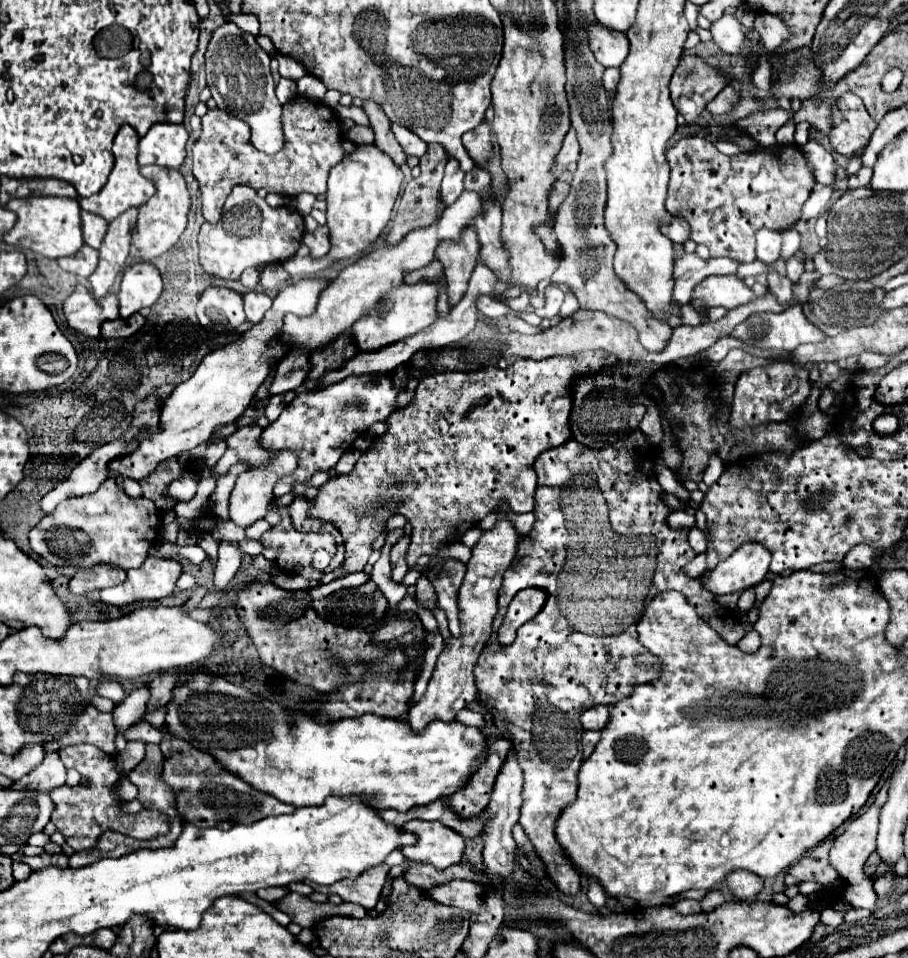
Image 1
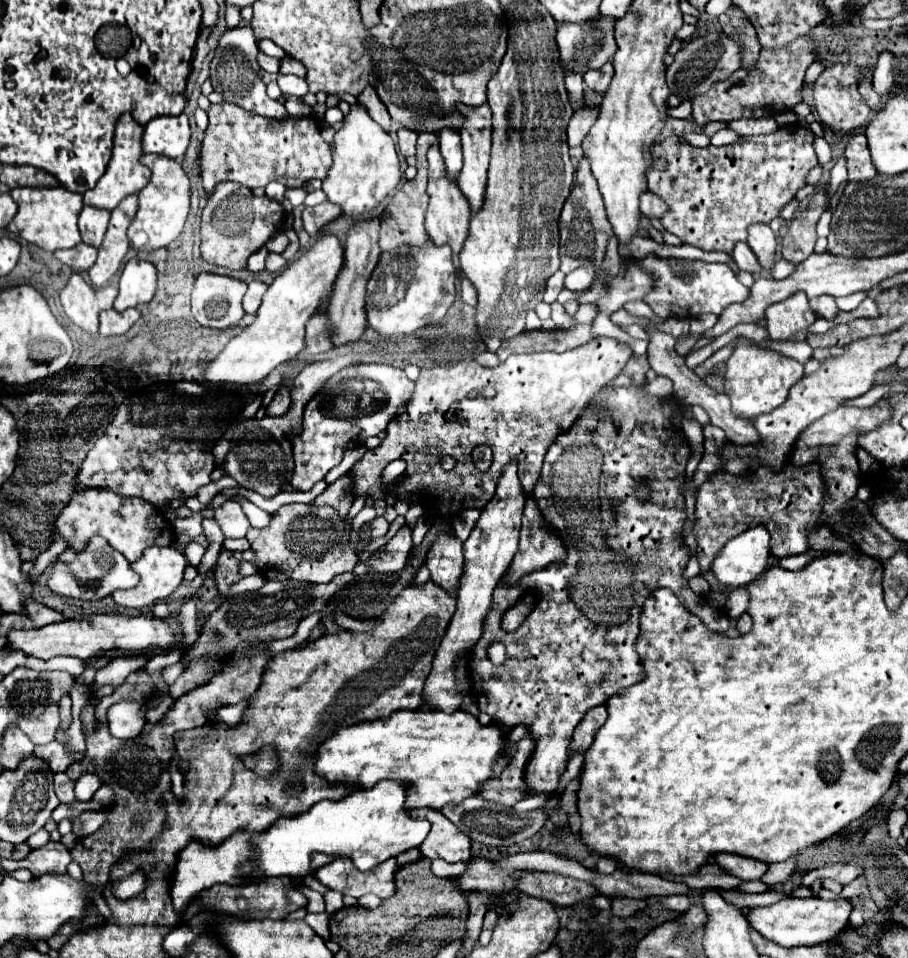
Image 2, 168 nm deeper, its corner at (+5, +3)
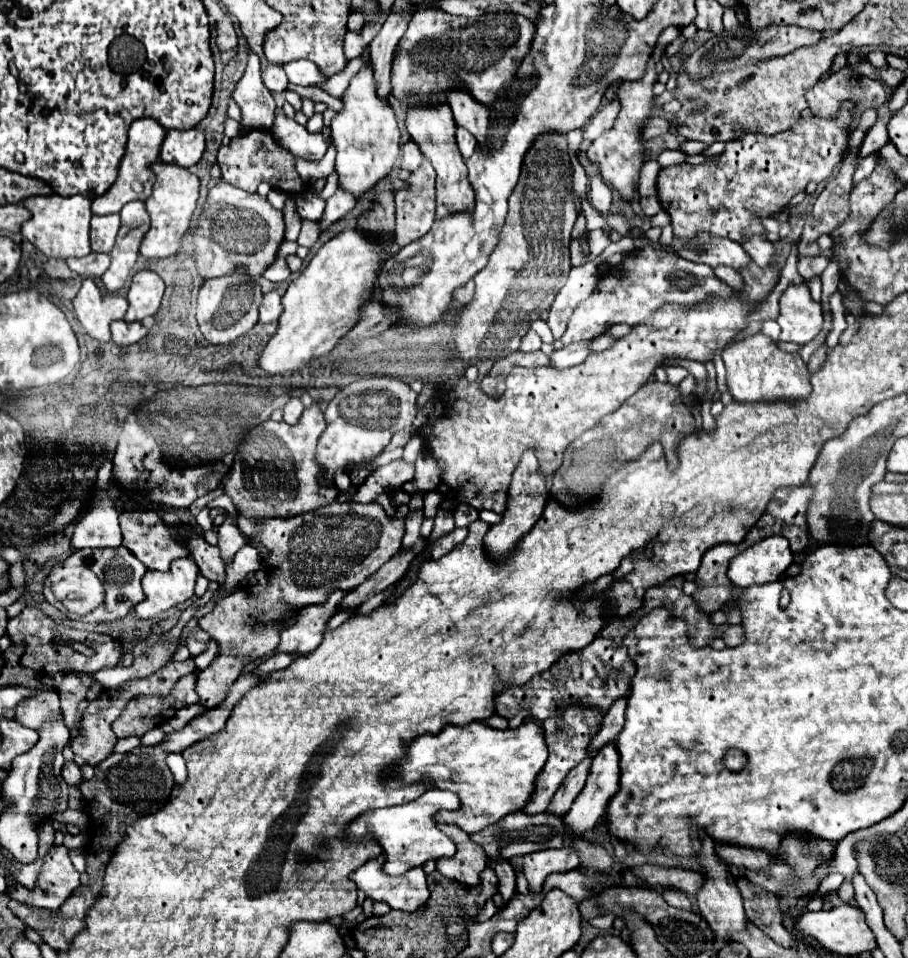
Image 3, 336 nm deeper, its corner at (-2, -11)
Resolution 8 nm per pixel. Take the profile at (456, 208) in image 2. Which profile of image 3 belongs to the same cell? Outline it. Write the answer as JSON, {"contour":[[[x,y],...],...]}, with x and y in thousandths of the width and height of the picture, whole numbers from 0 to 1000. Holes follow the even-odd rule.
{"contour":[[[492,110],[453,114],[448,120],[448,137],[453,145],[461,149],[468,166],[472,166],[481,178],[481,229],[499,222],[517,222],[523,216],[523,204],[514,187],[512,168],[501,153],[501,126],[497,114]]]}

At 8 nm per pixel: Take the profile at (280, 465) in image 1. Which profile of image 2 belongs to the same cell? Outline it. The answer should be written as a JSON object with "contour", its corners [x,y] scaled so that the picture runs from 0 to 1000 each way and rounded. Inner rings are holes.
{"contour":[[[247,523],[240,531],[236,531],[236,544],[244,550],[247,561],[269,561],[275,552],[275,544],[271,542],[264,525]]]}

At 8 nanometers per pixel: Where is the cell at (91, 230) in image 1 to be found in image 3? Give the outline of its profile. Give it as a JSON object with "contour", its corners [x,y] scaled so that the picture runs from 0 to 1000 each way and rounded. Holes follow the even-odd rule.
{"contour":[[[105,224],[100,229],[100,262],[120,264],[131,241],[131,224]]]}

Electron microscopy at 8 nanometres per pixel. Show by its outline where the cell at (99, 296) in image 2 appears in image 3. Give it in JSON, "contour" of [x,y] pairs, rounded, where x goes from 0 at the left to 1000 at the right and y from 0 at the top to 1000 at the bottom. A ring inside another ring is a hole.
{"contour":[[[91,291],[91,300],[80,312],[80,320],[87,337],[98,352],[107,356],[122,356],[120,337],[135,333],[140,327],[140,312],[133,308],[111,306],[100,291]]]}

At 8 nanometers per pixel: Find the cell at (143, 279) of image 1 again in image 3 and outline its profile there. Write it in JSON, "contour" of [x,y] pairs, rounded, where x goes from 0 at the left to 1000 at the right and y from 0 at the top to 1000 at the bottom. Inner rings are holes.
{"contour":[[[153,283],[146,289],[146,295],[140,308],[142,325],[138,329],[138,335],[155,335],[157,331],[171,329],[177,318],[180,304],[182,304],[182,295],[173,285]]]}

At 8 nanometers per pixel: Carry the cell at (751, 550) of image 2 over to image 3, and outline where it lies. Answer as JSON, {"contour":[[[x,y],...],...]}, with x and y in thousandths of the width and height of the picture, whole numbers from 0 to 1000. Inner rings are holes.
{"contour":[[[851,558],[823,571],[814,581],[809,581],[803,590],[801,602],[809,613],[823,615],[829,611],[856,606],[871,586],[873,579],[867,563]]]}

